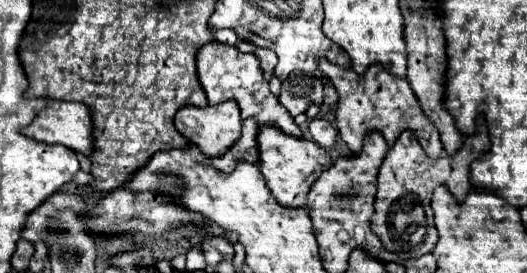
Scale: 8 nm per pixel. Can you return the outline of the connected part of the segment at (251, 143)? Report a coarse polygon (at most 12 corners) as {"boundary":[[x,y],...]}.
{"boundary":[[242,122],[238,144],[206,164],[230,174],[238,162],[258,164],[258,122]]}

